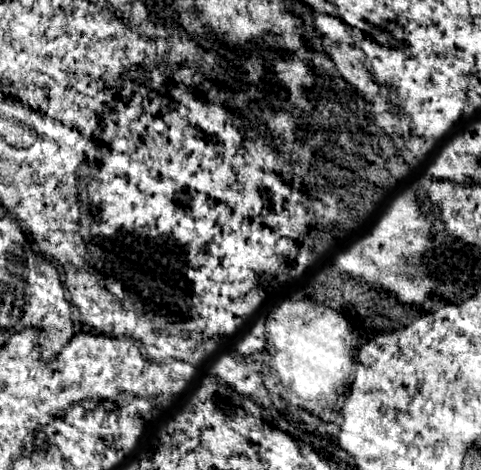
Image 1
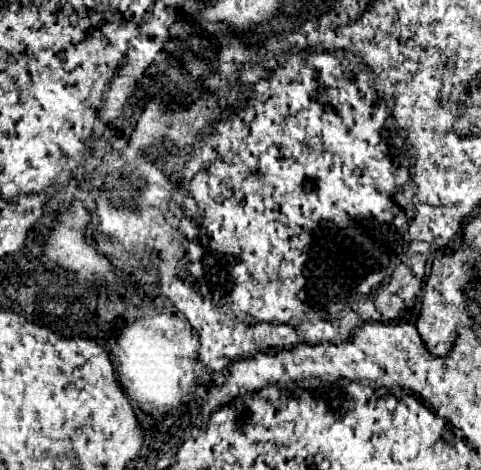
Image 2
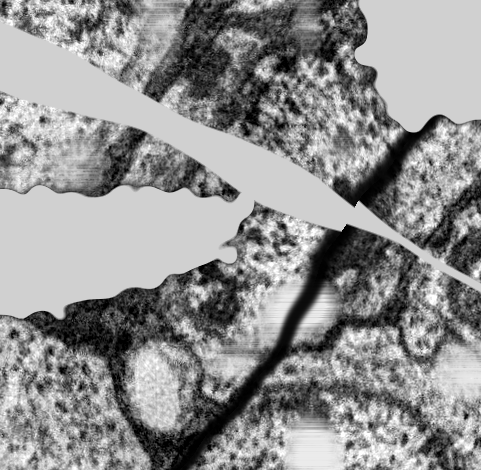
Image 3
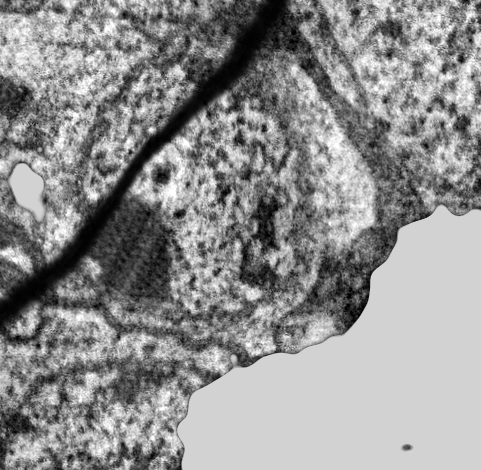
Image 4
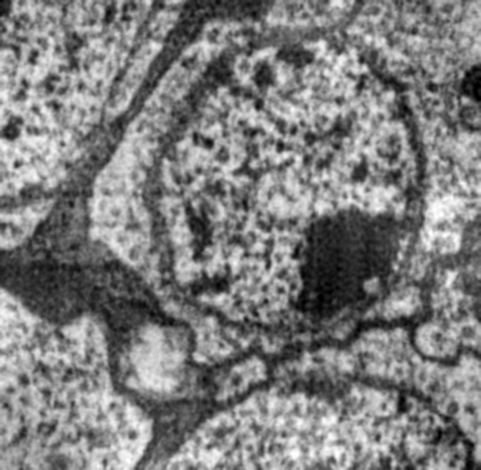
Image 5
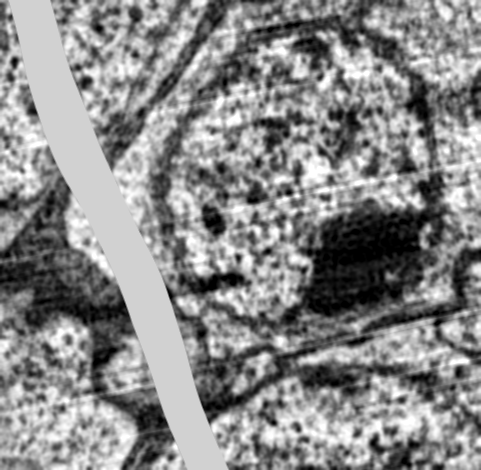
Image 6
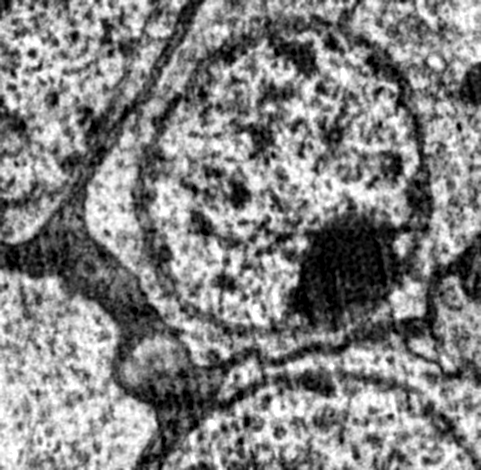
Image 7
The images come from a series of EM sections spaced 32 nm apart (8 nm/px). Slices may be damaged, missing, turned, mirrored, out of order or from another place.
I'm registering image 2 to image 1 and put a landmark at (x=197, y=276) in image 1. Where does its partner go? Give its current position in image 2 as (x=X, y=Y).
(x=298, y=261)

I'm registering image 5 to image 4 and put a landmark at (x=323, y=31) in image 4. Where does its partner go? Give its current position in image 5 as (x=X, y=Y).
(x=137, y=50)

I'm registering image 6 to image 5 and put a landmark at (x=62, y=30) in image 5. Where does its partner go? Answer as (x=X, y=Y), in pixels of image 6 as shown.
(x=83, y=21)

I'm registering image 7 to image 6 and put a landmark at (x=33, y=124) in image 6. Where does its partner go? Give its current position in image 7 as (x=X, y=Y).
(x=54, y=116)

